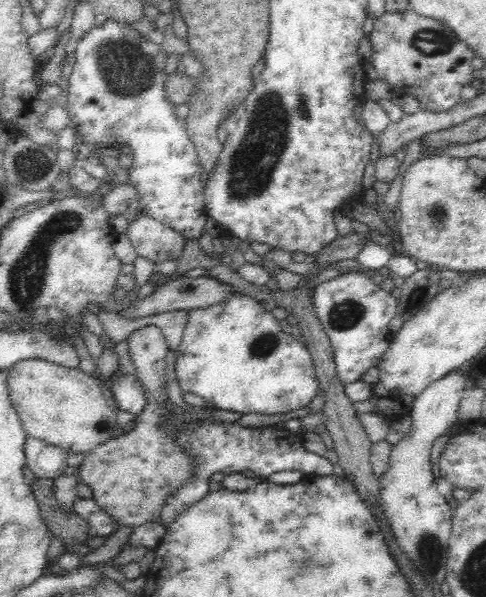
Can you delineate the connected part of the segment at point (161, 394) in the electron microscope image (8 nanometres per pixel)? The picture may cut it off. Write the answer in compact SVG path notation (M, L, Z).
M154 324L143 326L132 332L126 341L128 355L135 366L135 377L142 383L145 408L138 412L126 433L116 439L107 439L107 442L87 451L75 473L79 482L91 488L97 506L103 508L115 524L119 524L117 529L123 526L134 529L159 520L166 499L187 485L195 475L195 456L177 444L171 427L163 427L164 422L169 421L163 416L170 413L164 405L171 404L171 400L165 382L168 346L161 329Z

